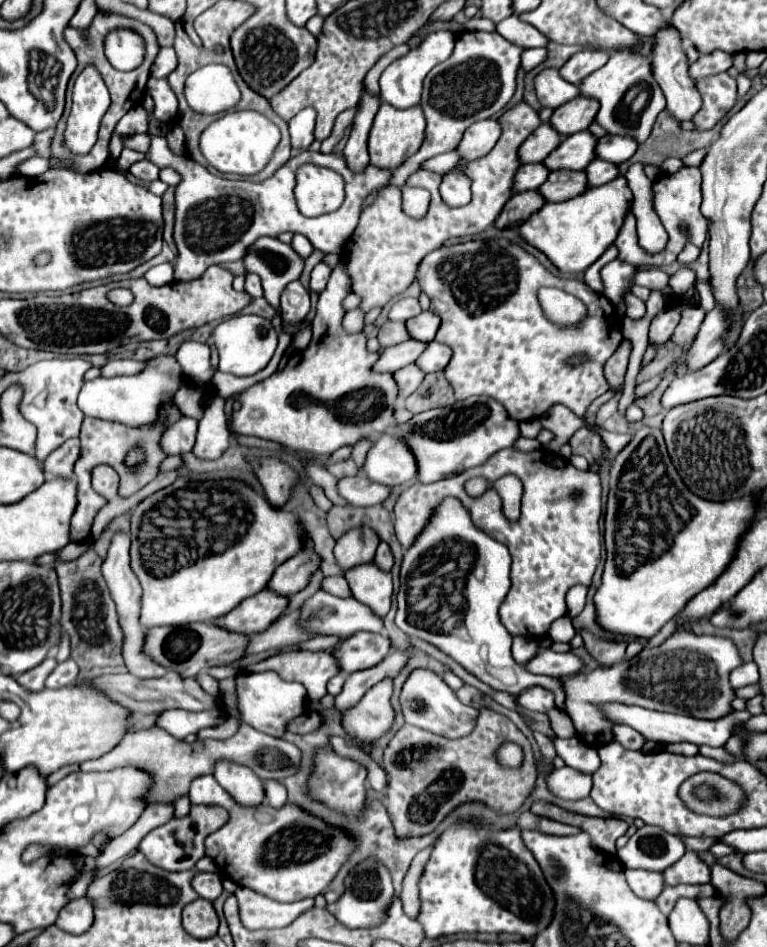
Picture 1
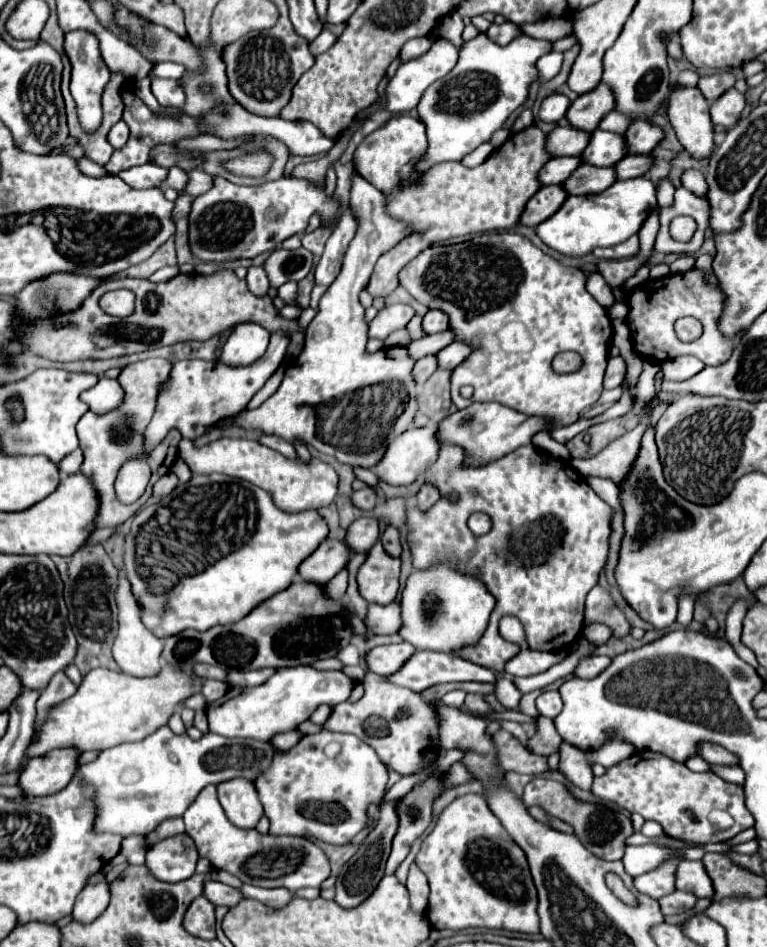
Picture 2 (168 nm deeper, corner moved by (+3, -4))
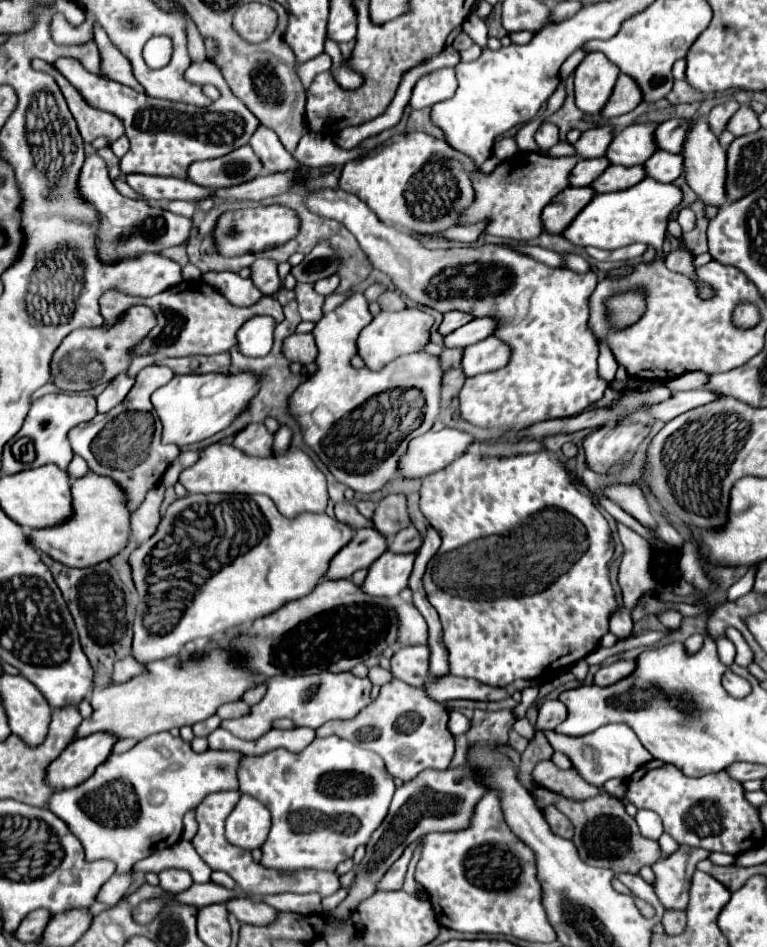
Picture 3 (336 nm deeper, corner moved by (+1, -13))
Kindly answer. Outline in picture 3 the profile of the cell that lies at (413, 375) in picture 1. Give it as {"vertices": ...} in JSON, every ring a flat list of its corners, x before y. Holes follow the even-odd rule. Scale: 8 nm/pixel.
{"vertices":[[456,347,456,349,444,349,442,355,440,355,440,361,442,361,442,369,446,371,448,367,456,367,460,365,462,361,462,349]]}

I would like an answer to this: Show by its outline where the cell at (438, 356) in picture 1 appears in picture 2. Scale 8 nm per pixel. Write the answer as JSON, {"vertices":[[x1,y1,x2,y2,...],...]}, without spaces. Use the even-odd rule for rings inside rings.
{"vertices":[[452,342,444,350,440,350,440,354,436,354,436,362,440,362,438,368,442,368,442,370,454,370,468,354,470,354,470,348,466,344]]}

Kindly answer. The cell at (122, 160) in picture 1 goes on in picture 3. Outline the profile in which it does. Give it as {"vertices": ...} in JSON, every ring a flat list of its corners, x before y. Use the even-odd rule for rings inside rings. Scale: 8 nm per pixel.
{"vertices":[[62,57,54,63,54,67,86,97,91,107,108,111,124,123,126,137,130,139,130,153,120,159,120,169,124,175,146,173,188,179,190,163,228,155,230,151,246,145,258,127,258,119,254,119,248,107,234,97,228,87,224,87,220,99,212,105,194,107,188,103,174,103,136,93,122,83,114,83,86,71,76,59]]}

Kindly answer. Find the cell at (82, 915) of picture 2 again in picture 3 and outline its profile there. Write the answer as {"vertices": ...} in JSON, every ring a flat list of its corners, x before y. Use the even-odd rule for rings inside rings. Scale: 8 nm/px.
{"vertices":[[128,871,128,873,114,873,108,883,102,885,100,893,98,893,98,901,102,903,108,903,108,905,116,905,124,895,126,891,130,889,132,881,134,881,134,871]]}

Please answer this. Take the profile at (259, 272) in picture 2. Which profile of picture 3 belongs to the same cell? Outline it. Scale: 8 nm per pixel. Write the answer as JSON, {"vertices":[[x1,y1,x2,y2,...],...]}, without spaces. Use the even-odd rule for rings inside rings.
{"vertices":[[258,257,252,263,252,275,250,279,264,295,274,295,280,289,280,277,278,277,278,261]]}

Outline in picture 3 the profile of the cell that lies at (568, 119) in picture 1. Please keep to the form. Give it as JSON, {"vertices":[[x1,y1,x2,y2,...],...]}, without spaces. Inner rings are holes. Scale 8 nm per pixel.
{"vertices":[[620,75,614,93,602,111,602,117,606,119,618,117,622,113,634,111,640,103,642,103,642,91,638,91,638,83,634,83,634,79,630,79,628,75]]}

